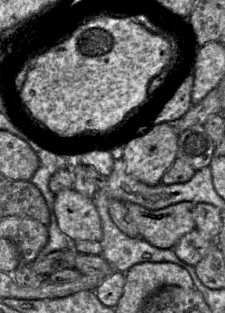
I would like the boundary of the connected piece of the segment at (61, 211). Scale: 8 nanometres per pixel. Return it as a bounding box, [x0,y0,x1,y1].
[54,188,102,242]

